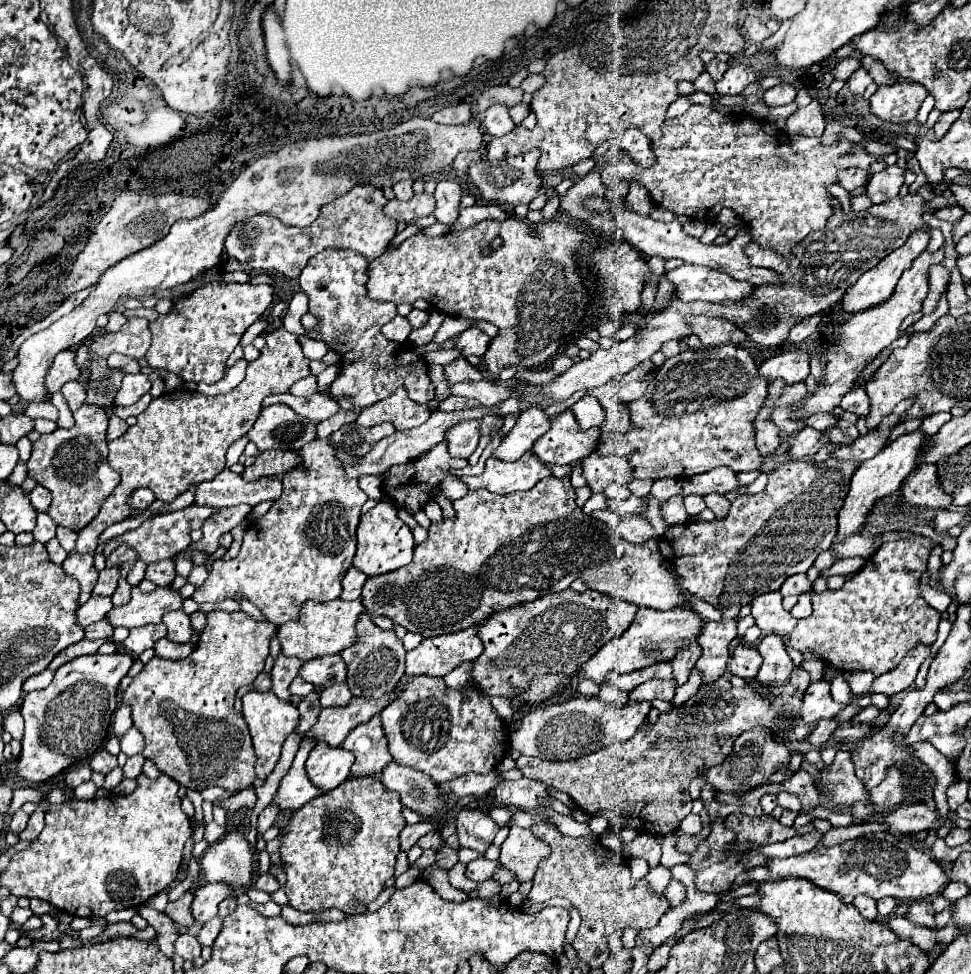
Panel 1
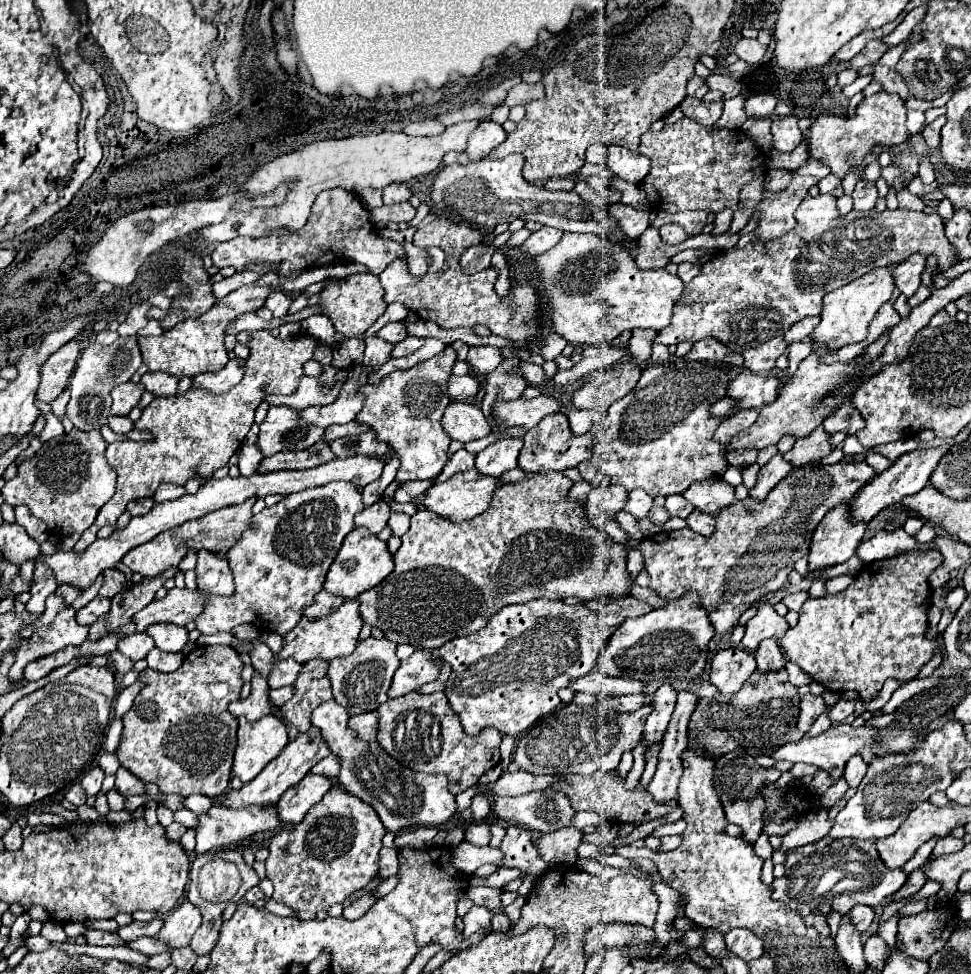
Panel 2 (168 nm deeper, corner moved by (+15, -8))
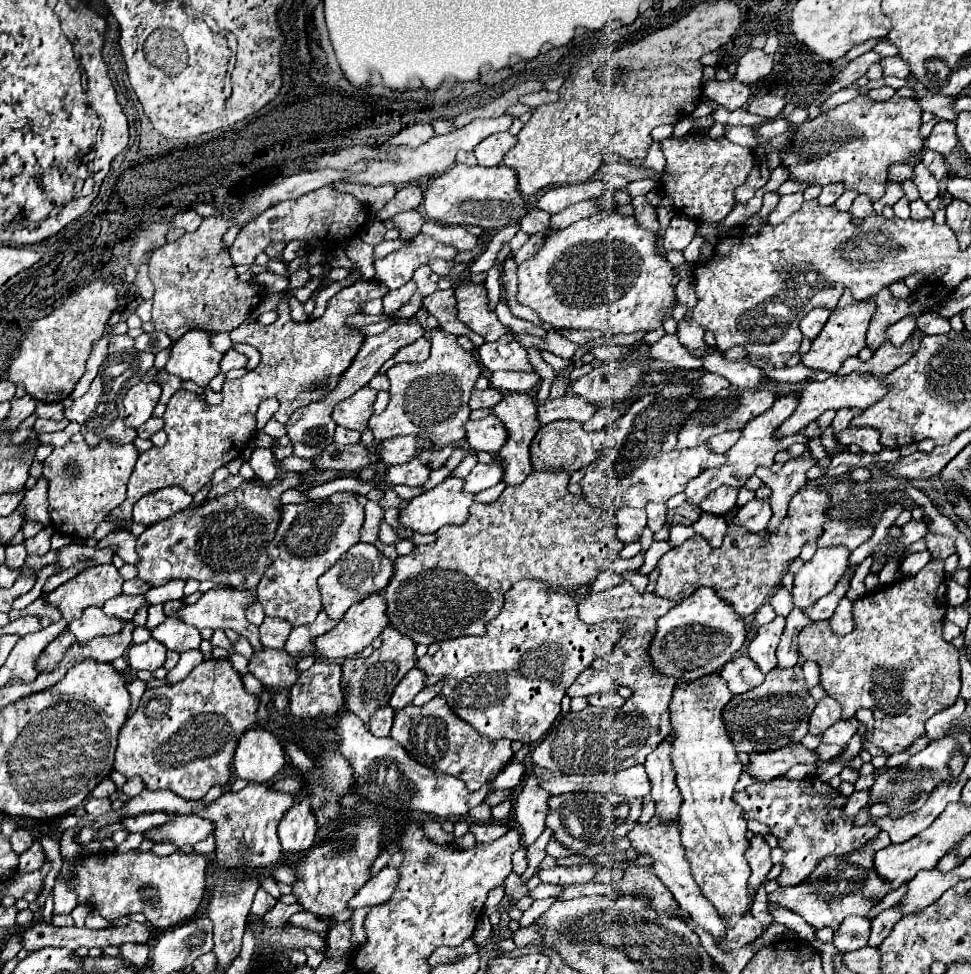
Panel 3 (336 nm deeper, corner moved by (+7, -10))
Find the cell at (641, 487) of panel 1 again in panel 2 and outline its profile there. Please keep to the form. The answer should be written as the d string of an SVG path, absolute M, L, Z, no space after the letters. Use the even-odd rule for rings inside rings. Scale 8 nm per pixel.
M634 489L634 491L628 495L626 511L632 513L634 517L646 519L648 513L650 513L650 509L652 509L652 497L646 495L642 489Z

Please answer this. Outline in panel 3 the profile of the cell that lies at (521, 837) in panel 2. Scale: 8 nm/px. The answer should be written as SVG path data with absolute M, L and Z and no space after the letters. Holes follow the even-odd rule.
M530 775L522 793L518 795L514 813L516 813L516 823L522 829L522 845L530 847L546 829L544 819L548 813L548 793L538 787L538 777Z

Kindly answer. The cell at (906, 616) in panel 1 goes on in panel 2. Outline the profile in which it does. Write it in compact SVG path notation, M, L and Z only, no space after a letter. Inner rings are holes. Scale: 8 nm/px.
M906 551L898 557L864 565L862 571L856 575L854 583L838 595L828 595L822 599L810 597L800 609L798 625L790 627L780 639L786 659L800 665L814 681L822 683L828 691L858 691L864 703L874 701L884 681L890 677L902 683L914 679L920 669L932 659L934 651L942 647L940 641L926 641L928 609L932 597L928 577L942 561L944 557L940 551Z

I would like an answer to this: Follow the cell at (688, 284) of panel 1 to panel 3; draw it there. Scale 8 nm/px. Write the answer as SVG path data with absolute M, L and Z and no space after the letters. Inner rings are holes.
M598 199L598 203L602 205L602 211L598 215L592 215L588 219L580 219L576 223L572 223L570 227L558 231L554 237L546 239L544 247L530 257L528 261L524 261L518 267L518 301L526 307L530 307L544 323L550 323L554 329L582 329L582 331L612 331L612 333L636 333L640 329L644 331L654 331L658 327L662 327L664 317L672 315L674 307L676 307L676 293L672 287L672 265L668 263L668 259L664 259L664 255L660 255L660 251L656 249L656 233L646 231L636 227L636 219L634 217L622 217L616 213L616 205L608 199Z

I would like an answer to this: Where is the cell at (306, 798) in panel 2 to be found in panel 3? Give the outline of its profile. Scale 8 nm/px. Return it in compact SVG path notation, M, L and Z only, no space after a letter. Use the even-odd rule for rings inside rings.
M310 795L298 799L278 825L278 837L284 853L300 853L310 849L318 831L316 817L310 809Z

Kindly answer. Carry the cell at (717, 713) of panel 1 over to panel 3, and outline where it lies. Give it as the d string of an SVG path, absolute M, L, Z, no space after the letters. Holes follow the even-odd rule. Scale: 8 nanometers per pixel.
M794 665L790 669L772 669L766 673L762 685L750 689L748 693L736 695L722 711L728 735L736 747L736 753L752 751L774 751L792 743L800 743L808 735L808 719L816 707L816 701L808 693L802 667Z

